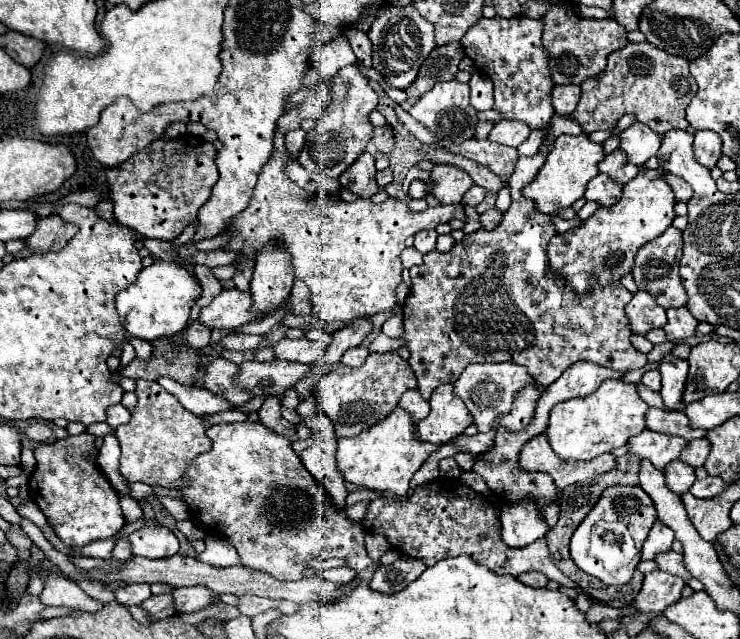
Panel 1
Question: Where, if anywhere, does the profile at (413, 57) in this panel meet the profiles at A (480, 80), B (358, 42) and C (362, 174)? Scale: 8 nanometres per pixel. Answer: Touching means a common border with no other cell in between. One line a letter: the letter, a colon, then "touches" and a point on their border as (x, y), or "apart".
A: apart
B: touches (371, 49)
C: apart

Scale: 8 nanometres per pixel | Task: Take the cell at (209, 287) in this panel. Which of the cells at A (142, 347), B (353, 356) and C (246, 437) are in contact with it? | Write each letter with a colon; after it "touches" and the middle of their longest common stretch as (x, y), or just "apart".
A: apart
B: apart
C: apart

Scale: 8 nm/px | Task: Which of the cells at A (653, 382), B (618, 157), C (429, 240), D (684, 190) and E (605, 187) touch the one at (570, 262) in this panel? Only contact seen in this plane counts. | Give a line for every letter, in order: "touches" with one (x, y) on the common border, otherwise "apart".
A: apart
B: touches (632, 178)
C: apart
D: touches (668, 184)
E: touches (616, 200)

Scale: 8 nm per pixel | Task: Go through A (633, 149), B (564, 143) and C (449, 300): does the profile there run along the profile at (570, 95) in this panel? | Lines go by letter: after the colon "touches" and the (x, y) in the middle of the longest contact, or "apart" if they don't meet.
A: apart
B: apart
C: touches (562, 115)

